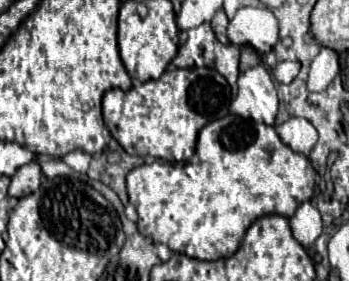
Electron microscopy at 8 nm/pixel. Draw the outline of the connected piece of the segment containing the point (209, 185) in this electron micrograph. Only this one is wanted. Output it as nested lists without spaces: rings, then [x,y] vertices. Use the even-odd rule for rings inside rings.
[[[226,115],[224,119],[208,123],[200,131],[198,145],[190,161],[154,161],[150,165],[140,165],[128,173],[126,181],[130,203],[136,207],[136,211],[140,211],[138,231],[142,235],[152,237],[154,243],[168,245],[176,253],[203,261],[216,261],[236,253],[246,229],[256,219],[272,213],[292,217],[300,203],[310,201],[316,187],[316,171],[306,155],[294,153],[282,143],[274,127],[246,121],[236,115]]]

